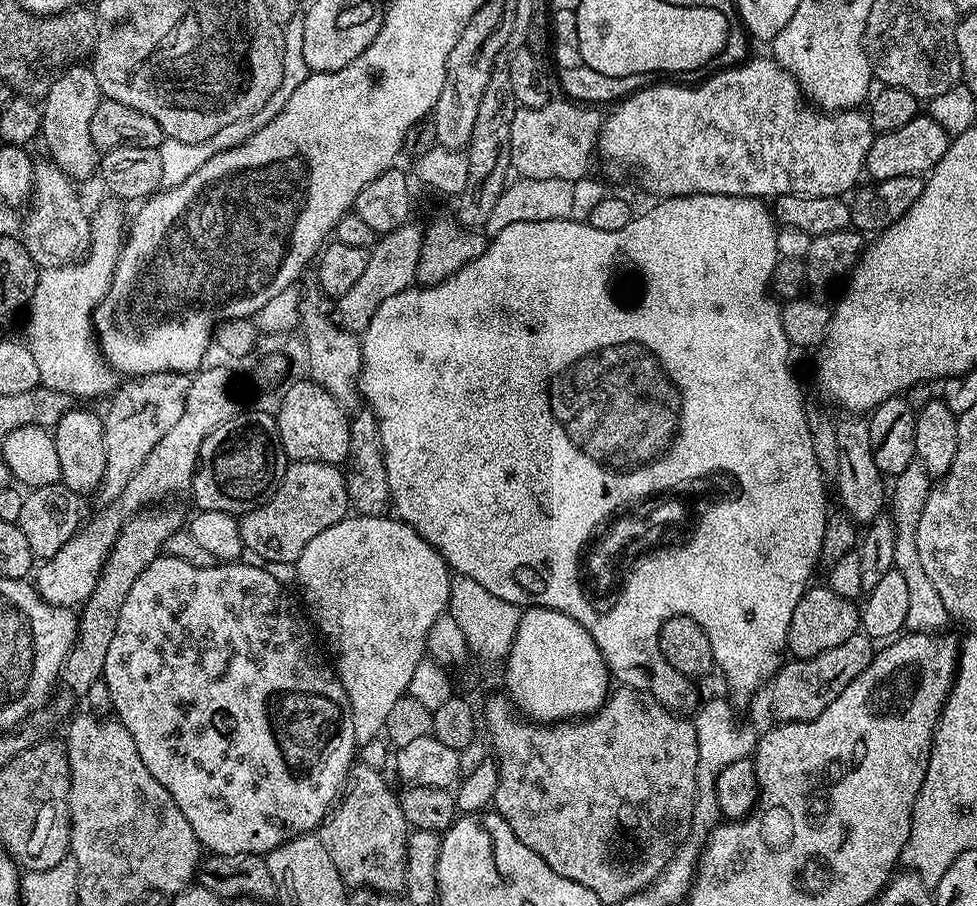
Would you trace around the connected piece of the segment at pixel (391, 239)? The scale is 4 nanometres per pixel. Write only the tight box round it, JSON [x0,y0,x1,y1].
[334,222,423,334]

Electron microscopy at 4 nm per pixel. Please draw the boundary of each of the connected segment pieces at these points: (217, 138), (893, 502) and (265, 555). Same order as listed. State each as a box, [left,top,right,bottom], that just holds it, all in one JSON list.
[[158,14,310,188],[890,462,946,632],[239,460,349,564]]

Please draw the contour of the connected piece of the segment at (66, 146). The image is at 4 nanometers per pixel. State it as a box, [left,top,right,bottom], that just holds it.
[40,62,101,182]

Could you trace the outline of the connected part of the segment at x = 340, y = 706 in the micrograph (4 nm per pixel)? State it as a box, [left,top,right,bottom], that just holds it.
[102,554,358,856]

